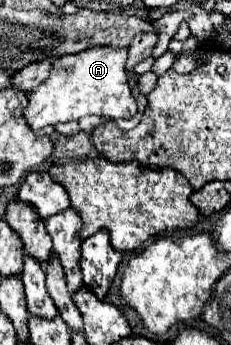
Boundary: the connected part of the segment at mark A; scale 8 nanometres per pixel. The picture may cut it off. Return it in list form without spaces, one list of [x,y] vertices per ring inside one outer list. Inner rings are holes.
[[[93,47],[75,55],[63,55],[53,61],[49,77],[33,89],[25,107],[25,121],[33,131],[43,127],[55,127],[57,123],[79,121],[85,115],[103,115],[109,119],[129,119],[137,113],[137,103],[131,97],[127,71],[127,49]]]

